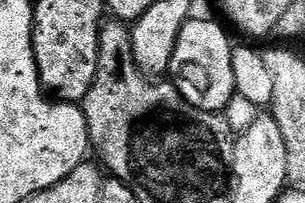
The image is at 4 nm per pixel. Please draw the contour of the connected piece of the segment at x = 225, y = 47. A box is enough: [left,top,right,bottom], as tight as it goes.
[170,17,236,115]

